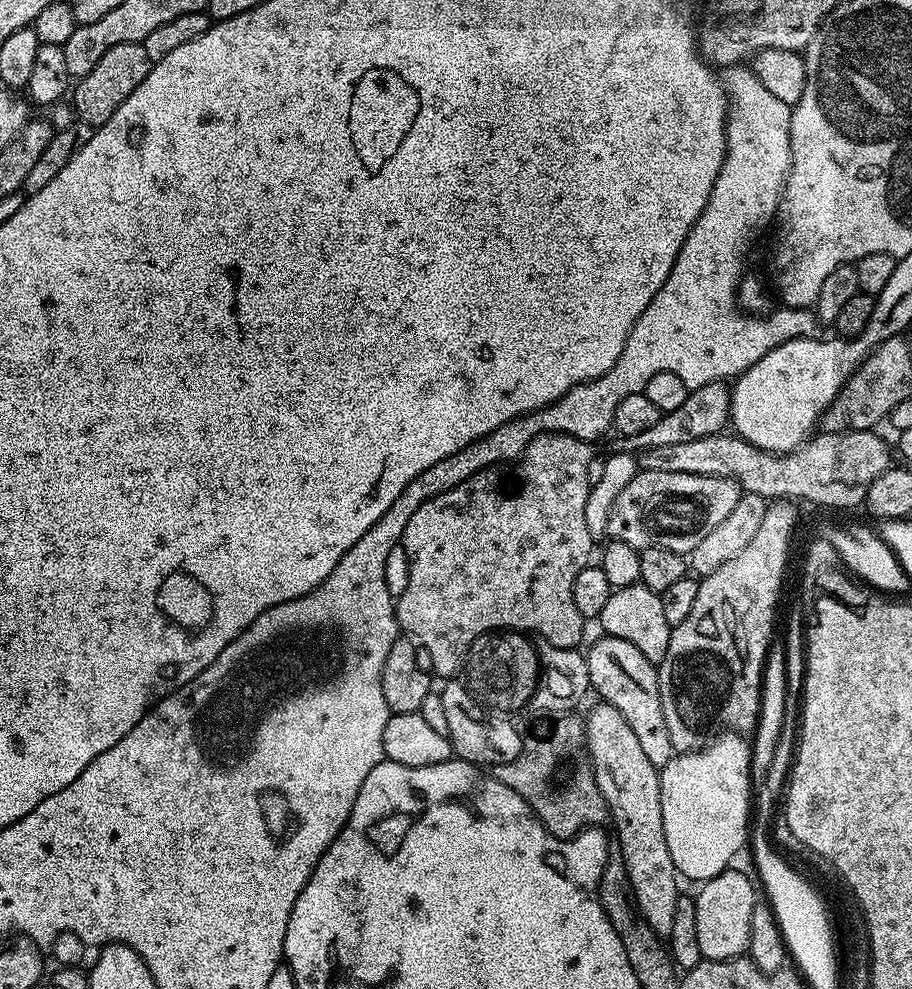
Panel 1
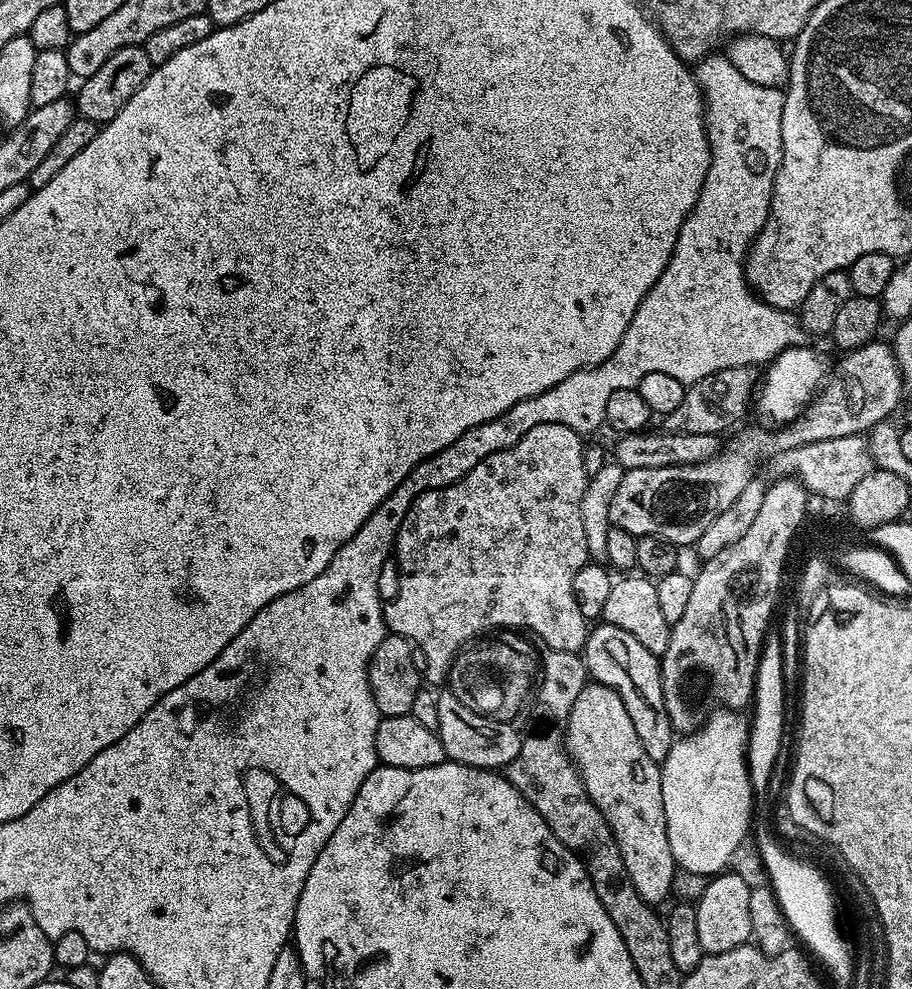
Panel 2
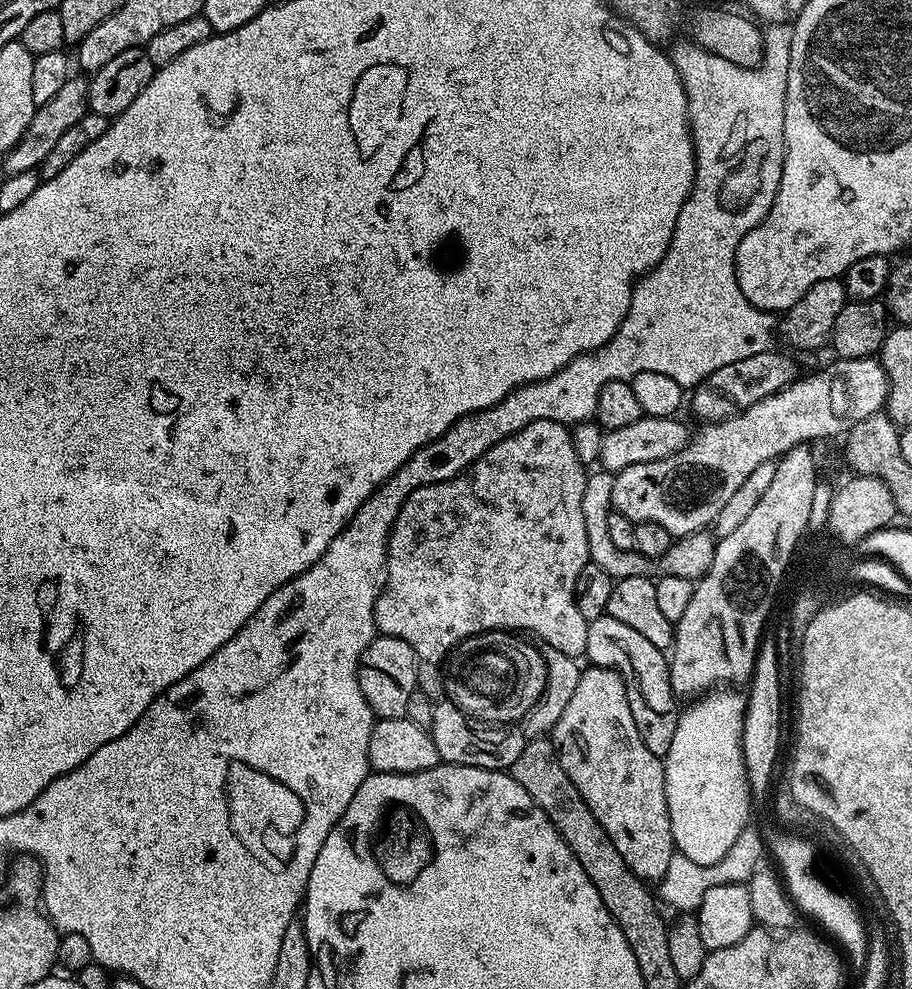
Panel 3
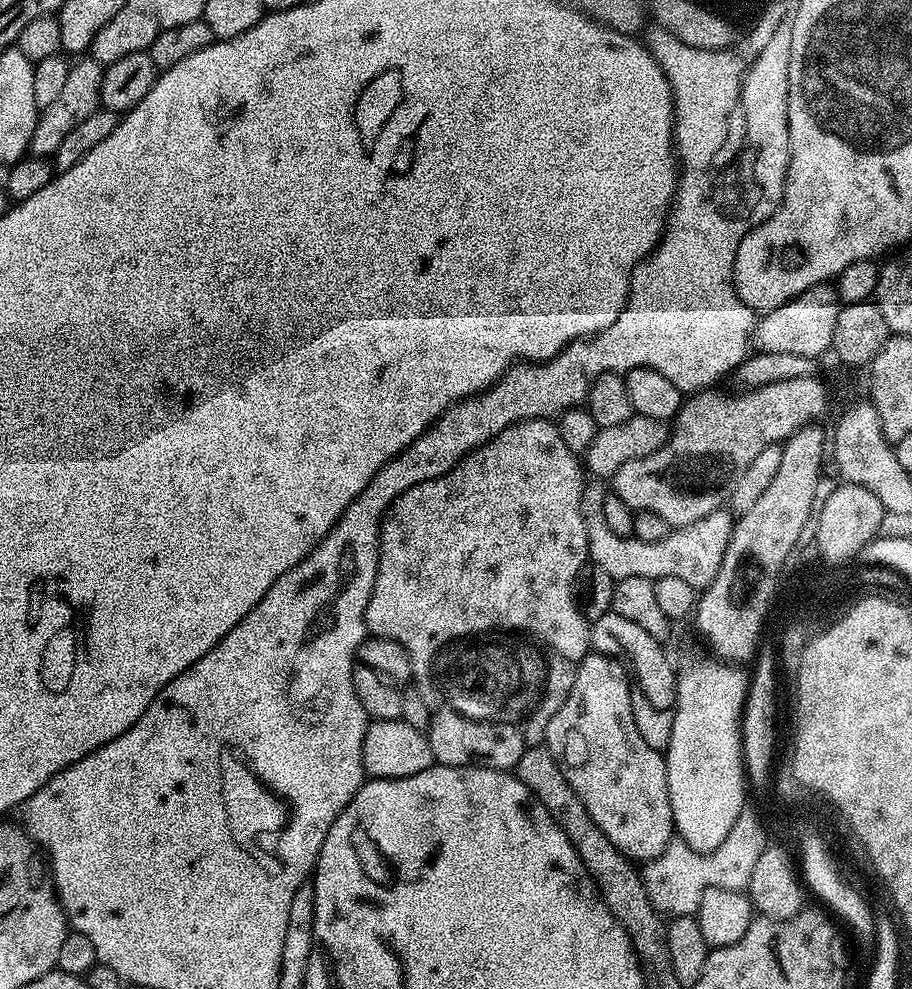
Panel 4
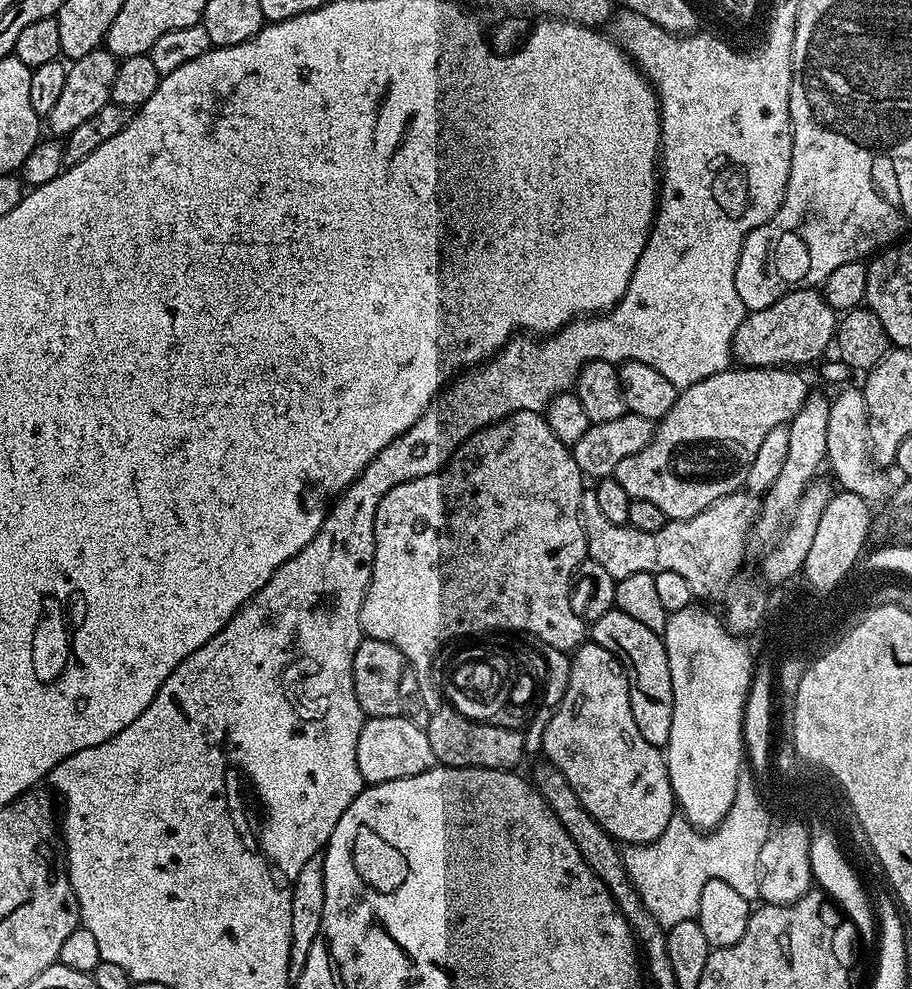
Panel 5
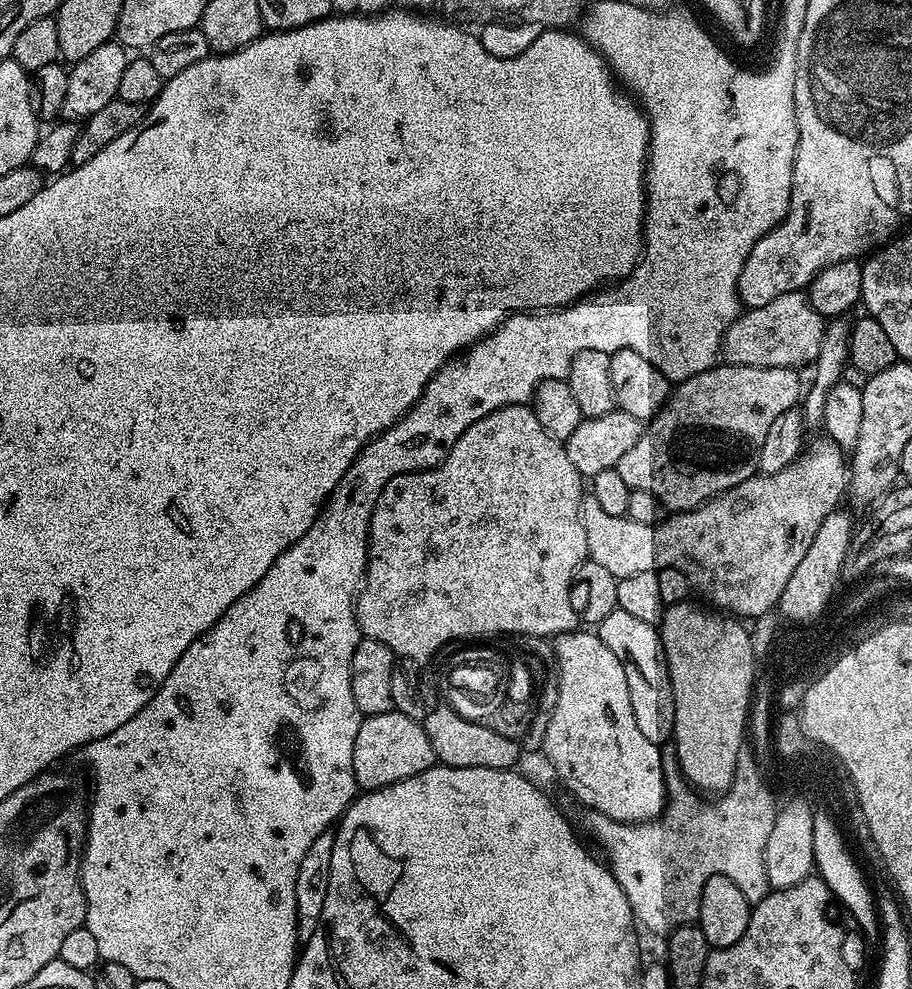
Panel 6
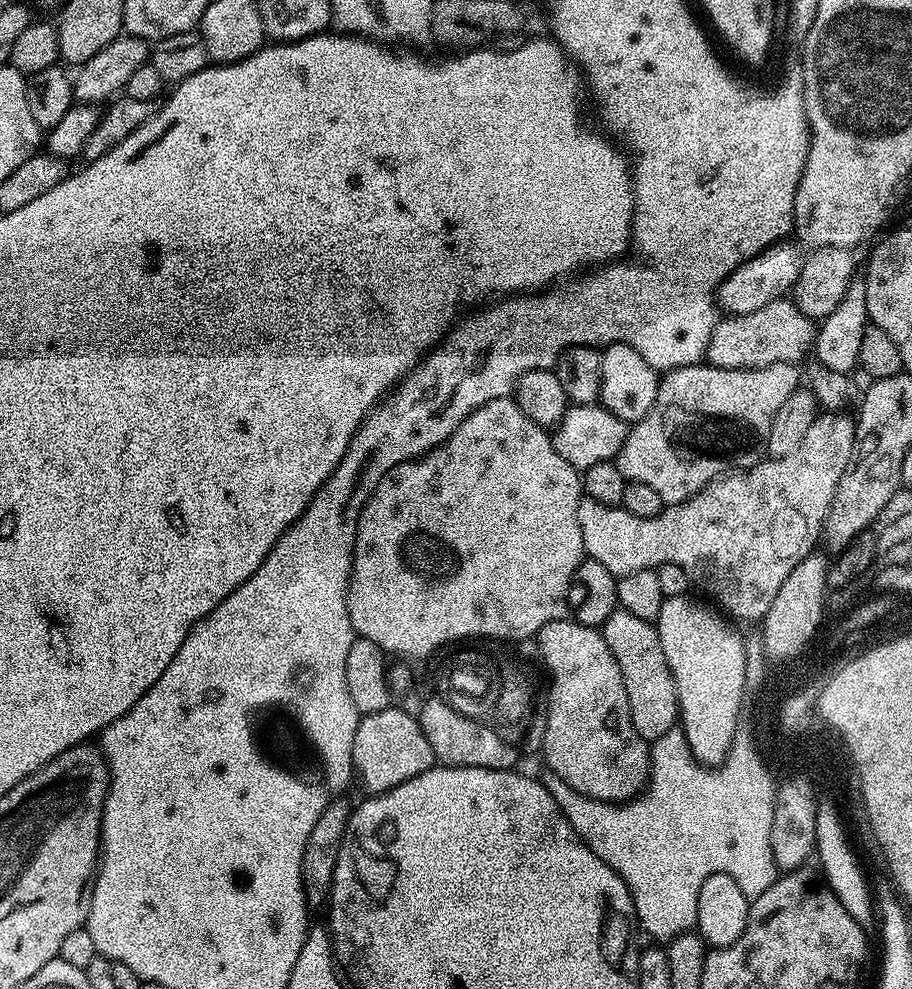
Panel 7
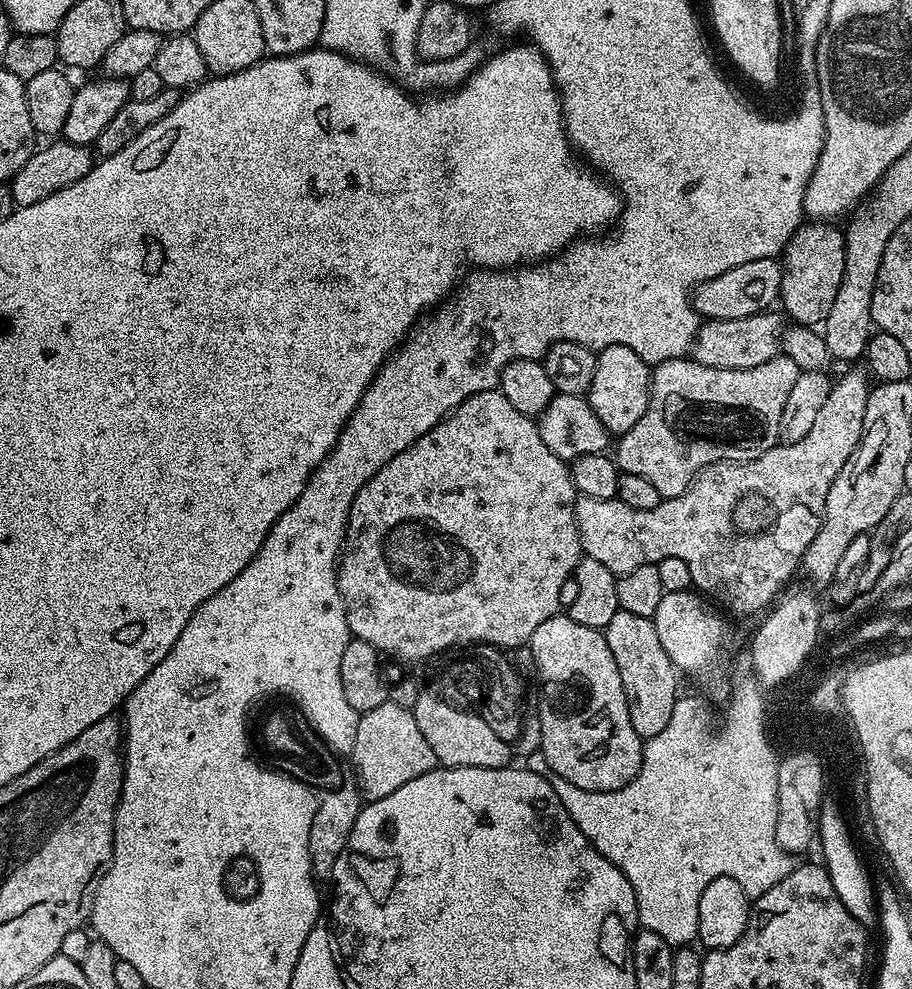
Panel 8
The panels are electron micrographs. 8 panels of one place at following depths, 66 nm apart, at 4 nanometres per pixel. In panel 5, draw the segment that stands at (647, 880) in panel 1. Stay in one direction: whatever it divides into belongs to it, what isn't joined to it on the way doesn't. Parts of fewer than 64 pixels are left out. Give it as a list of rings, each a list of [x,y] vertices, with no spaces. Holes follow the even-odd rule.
[[[591,642],[581,644],[571,657],[566,694],[560,707],[553,711],[550,726],[546,726],[543,755],[548,755],[545,756],[547,763],[562,770],[574,794],[578,794],[578,802],[586,806],[588,813],[600,822],[613,840],[624,846],[654,842],[664,833],[678,808],[665,753],[650,746],[650,742],[638,734],[638,726],[630,710],[628,675],[624,673],[620,659],[610,654],[610,650]]]

